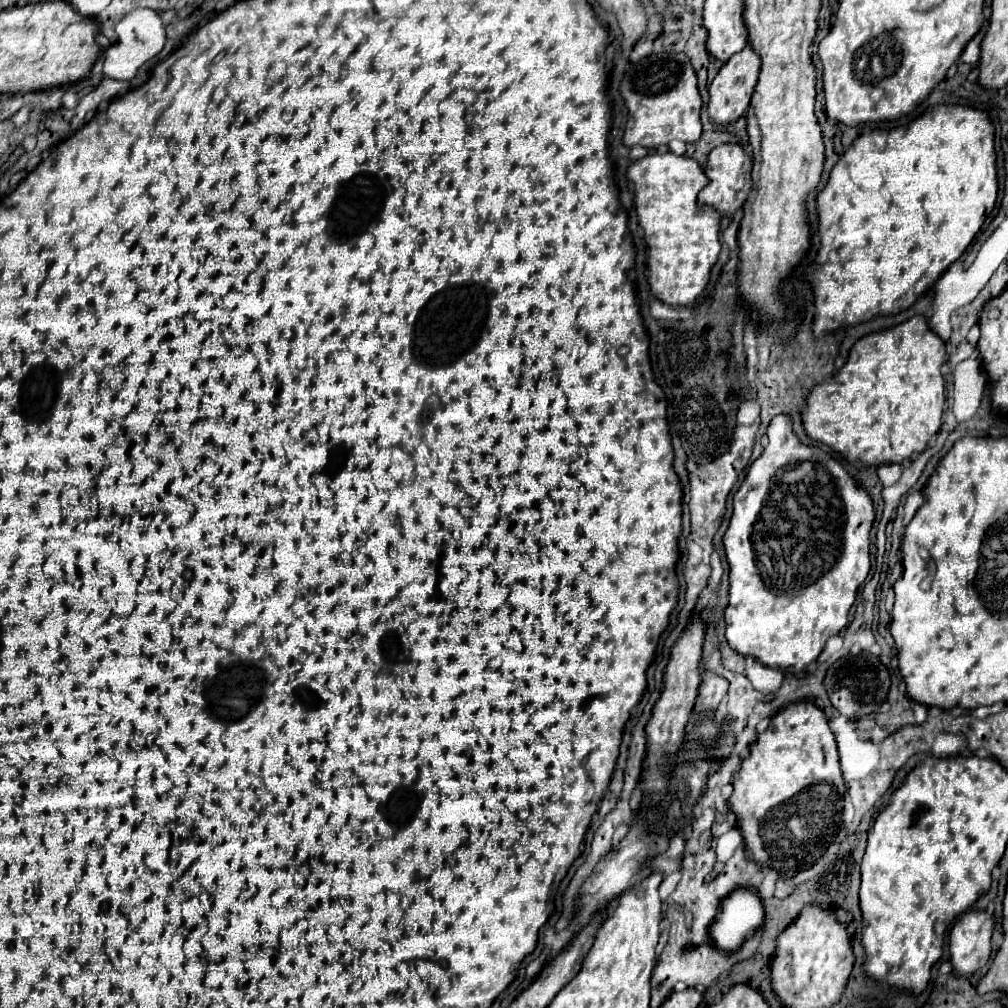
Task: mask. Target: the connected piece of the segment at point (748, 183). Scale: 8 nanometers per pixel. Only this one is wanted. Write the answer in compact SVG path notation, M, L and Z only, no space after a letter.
M724 143L714 147L708 155L708 165L706 165L706 177L710 179L710 183L700 193L698 201L702 205L712 205L722 215L732 215L736 209L742 207L742 203L748 199L752 191L752 165L754 165L752 155L740 143Z

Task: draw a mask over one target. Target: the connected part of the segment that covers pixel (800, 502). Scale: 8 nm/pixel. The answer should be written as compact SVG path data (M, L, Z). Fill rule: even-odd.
M776 415L768 425L766 435L768 435L768 445L764 447L762 455L750 465L750 469L746 473L746 479L742 481L740 489L734 493L734 499L732 499L734 511L732 511L732 519L730 519L730 525L728 525L726 535L724 535L726 559L728 559L728 565L730 565L730 599L728 599L728 607L724 611L726 639L728 639L732 649L736 649L742 655L750 655L750 657L758 659L766 667L788 669L788 671L794 671L794 673L802 673L802 671L808 669L810 663L814 663L818 659L818 655L822 653L824 643L828 641L828 637L840 633L846 627L848 611L856 601L858 587L864 583L864 579L870 573L870 529L872 529L872 523L874 523L874 507L872 507L870 493L864 487L860 487L846 473L846 469L842 467L840 461L830 457L820 447L800 443L800 439L796 437L796 433L792 429L792 417L790 415Z

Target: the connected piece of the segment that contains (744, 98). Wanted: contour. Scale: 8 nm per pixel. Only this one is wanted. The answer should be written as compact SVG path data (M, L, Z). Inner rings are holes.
M752 47L742 49L740 53L732 55L722 69L718 71L718 75L714 77L714 81L708 87L710 99L708 99L708 115L714 123L718 125L728 125L732 121L736 121L750 105L750 97L754 93L754 87L758 83L758 73L760 73L760 57L754 53Z

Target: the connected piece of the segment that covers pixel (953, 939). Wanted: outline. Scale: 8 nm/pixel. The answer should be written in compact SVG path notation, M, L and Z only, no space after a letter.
M968 911L958 917L948 935L952 971L964 977L976 973L990 957L994 917L984 911Z

